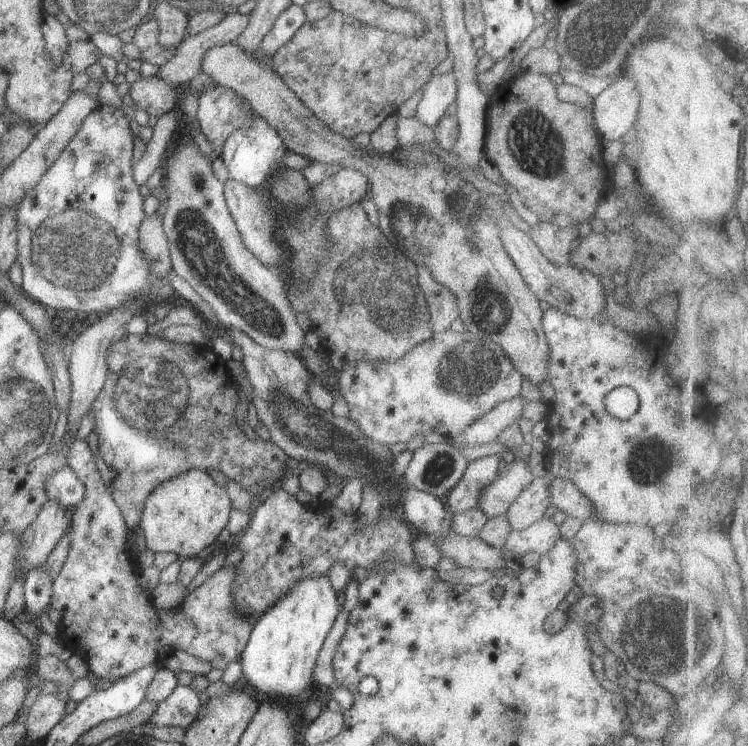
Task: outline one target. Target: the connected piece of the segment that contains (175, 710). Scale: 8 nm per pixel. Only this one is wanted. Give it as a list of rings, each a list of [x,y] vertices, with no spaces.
[[[178,685],[166,700],[157,704],[156,712],[144,722],[144,725],[149,728],[163,726],[189,728],[196,720],[200,706],[198,694],[190,686]]]

